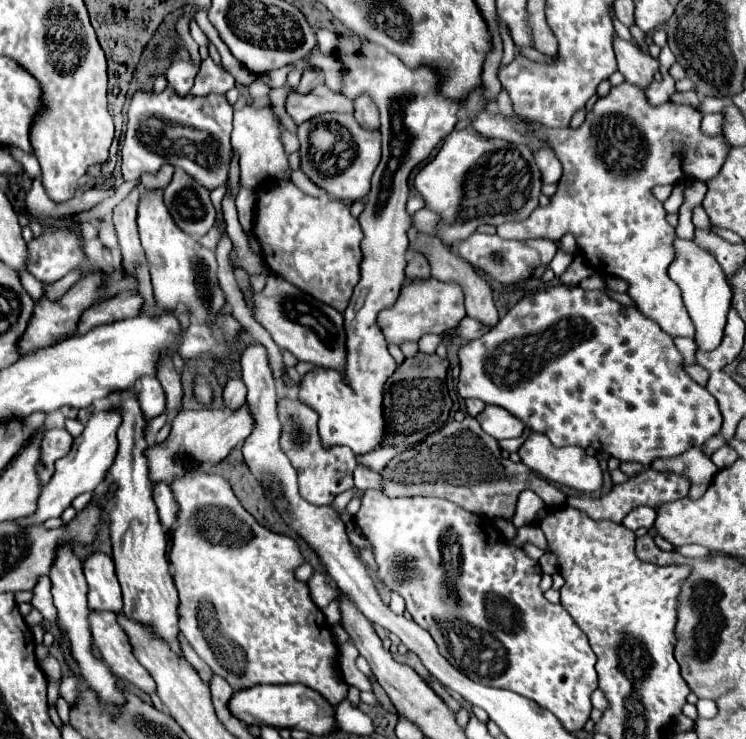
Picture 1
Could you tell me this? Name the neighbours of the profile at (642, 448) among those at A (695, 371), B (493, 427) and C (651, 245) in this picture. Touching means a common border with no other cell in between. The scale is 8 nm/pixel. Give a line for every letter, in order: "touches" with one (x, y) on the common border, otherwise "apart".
A: touches (692, 378)
B: touches (508, 413)
C: touches (655, 322)

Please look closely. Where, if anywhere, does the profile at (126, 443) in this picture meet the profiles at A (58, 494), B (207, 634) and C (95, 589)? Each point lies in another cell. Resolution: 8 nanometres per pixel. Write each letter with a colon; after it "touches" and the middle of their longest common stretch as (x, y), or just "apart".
A: touches (117, 442)
B: touches (174, 585)
C: touches (118, 583)

